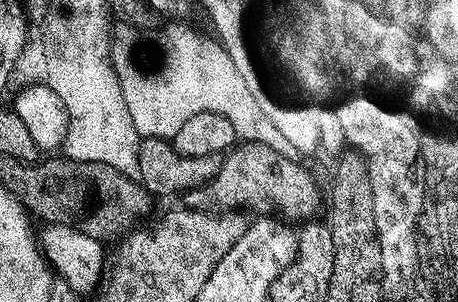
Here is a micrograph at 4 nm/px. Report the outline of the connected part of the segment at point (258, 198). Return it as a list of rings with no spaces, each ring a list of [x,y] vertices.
[[[245,141],[223,154],[218,175],[205,185],[187,189],[179,194],[178,201],[183,208],[193,209],[195,213],[211,213],[221,211],[268,211],[272,204],[296,216],[308,219],[313,216],[316,204],[321,204],[322,193],[316,190],[316,181],[300,166],[299,160],[291,161],[286,155],[278,155],[274,147],[266,147],[266,143],[250,143]]]

